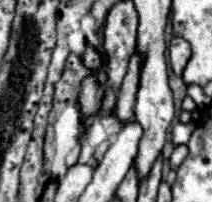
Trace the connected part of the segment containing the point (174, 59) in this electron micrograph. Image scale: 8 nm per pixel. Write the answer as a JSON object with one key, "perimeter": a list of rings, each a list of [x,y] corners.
{"perimeter":[[[174,37],[174,39],[170,41],[168,55],[170,55],[172,71],[180,77],[180,75],[182,75],[182,69],[186,67],[186,63],[188,63],[188,59],[190,59],[190,45],[188,45],[182,37]]]}

